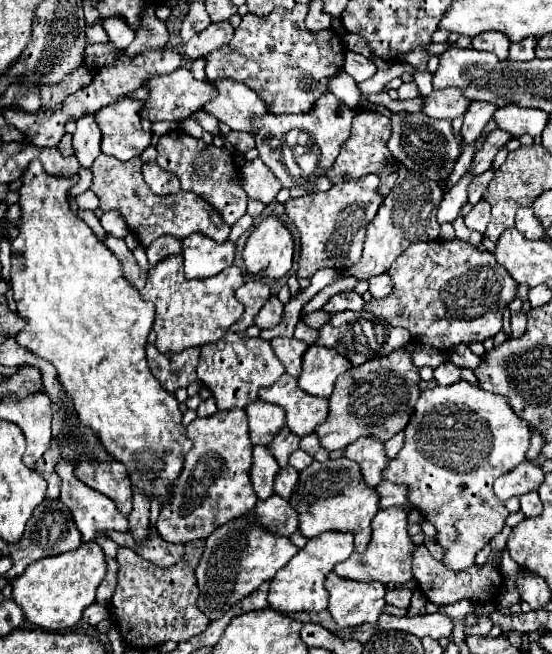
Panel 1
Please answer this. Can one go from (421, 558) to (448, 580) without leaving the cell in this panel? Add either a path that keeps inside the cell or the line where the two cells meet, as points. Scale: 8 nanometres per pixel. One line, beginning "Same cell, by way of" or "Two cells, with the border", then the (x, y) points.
Same cell, by way of (435, 568)

